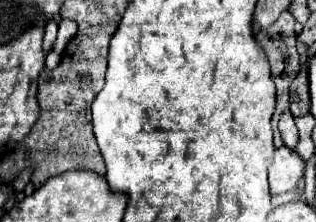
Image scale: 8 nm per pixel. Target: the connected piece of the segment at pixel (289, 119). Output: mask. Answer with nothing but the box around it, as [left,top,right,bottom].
[279,111,299,149]

